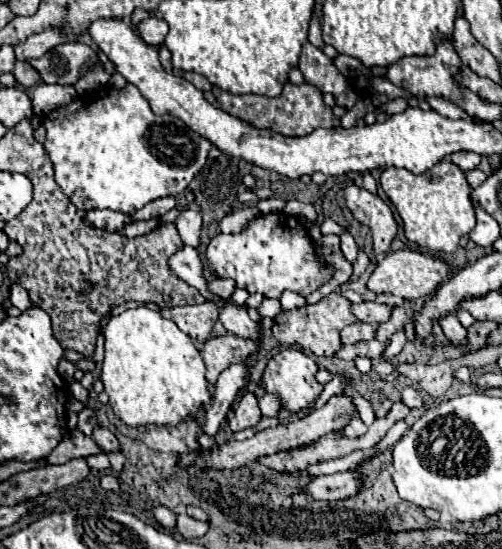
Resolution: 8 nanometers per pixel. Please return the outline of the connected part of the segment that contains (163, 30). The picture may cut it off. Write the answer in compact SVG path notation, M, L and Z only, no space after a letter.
M148 17L144 21L140 21L136 25L138 29L138 35L144 39L144 43L152 45L152 47L158 47L164 43L164 37L168 33L168 25L156 17Z

